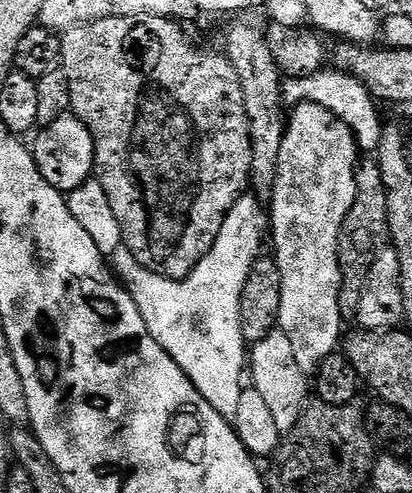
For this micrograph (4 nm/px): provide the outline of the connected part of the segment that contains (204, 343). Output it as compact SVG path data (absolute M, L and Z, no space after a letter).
M252 193L242 194L241 199L227 212L227 220L223 220L223 228L211 248L211 252L193 269L187 278L171 279L159 276L149 269L143 268L129 249L122 246L111 257L114 275L135 300L140 315L148 324L148 332L165 351L183 368L183 372L195 384L197 391L220 415L232 421L239 409L239 396L242 385L239 384L243 372L241 368L247 364L247 343L241 330L239 320L239 304L243 296L246 276L262 257L261 237L267 234L267 214L262 203Z

